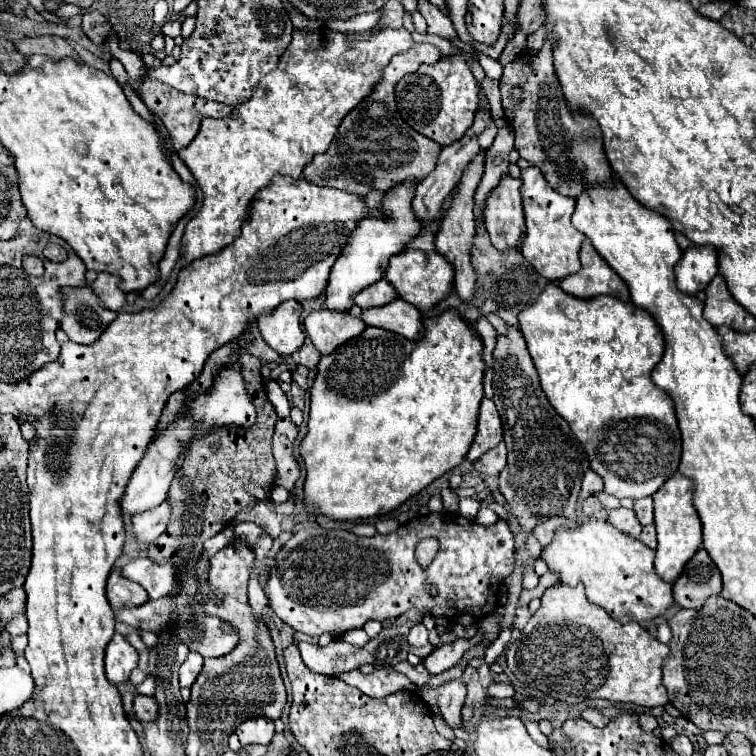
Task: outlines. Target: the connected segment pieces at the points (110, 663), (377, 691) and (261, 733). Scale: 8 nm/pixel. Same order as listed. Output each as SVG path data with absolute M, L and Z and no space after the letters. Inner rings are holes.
M115 633L111 643L107 645L107 651L105 651L107 679L113 681L115 685L127 683L131 671L137 667L137 661L139 661L137 651L125 641L123 635Z
M375 669L371 675L363 675L361 671L347 671L337 675L339 679L343 679L347 685L353 685L357 689L361 689L363 693L371 695L371 697L383 697L391 691L399 691L399 689L415 689L415 685L401 673L397 673L395 669Z
M267 717L249 719L249 721L241 723L241 727L237 727L237 731L229 737L229 747L233 751L237 751L239 747L249 745L249 743L267 745L267 743L271 743L273 735L275 735L275 729L273 729L271 719L267 719Z

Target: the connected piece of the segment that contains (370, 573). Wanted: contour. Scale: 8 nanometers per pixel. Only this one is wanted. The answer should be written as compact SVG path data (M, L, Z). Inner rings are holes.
M439 511L415 517L413 521L401 525L397 531L389 535L377 533L375 537L357 537L343 529L323 529L319 525L301 529L279 549L263 591L269 599L269 607L283 623L311 637L319 637L325 631L339 637L343 631L361 629L371 619L395 619L409 609L419 609L433 617L445 617L449 623L473 625L497 609L501 585L511 575L513 567L515 539L505 519L483 527L473 519L461 517L459 513ZM427 537L435 537L439 541L439 551L431 565L427 569L421 569L415 559L415 547L421 539ZM427 585L435 585L439 589L439 595L431 597Z

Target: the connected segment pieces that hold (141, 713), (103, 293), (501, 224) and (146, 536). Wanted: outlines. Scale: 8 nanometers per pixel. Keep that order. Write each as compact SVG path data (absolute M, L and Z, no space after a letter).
M137 695L133 701L133 709L135 709L135 717L139 721L153 721L157 719L157 711L159 711L159 703L155 697L147 697L147 695Z
M99 273L91 289L111 311L117 311L125 305L125 293L119 289L119 279L111 273Z
M503 175L501 183L489 193L485 201L485 227L491 237L491 243L497 249L519 249L525 219L521 205L521 179Z
M165 499L155 509L149 509L145 513L133 515L135 539L139 539L143 543L155 541L165 531L167 523L169 523L169 517L171 517L171 503L169 503L169 499Z

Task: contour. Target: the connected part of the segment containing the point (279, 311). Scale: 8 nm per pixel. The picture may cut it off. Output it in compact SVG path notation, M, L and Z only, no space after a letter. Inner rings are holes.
M285 301L269 315L257 319L265 343L283 357L293 355L303 345L305 333L301 329L301 311L303 305L299 301Z

